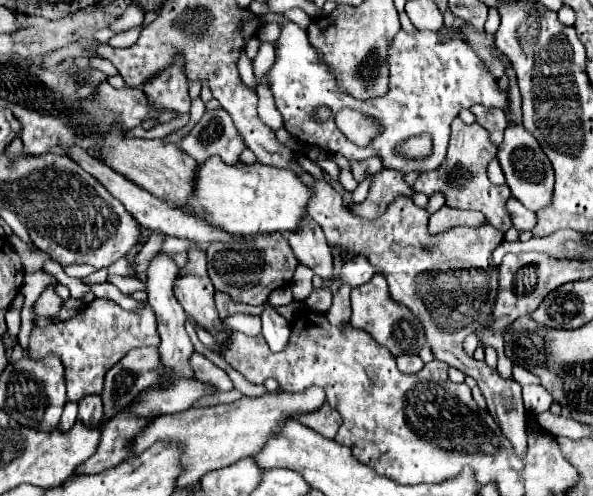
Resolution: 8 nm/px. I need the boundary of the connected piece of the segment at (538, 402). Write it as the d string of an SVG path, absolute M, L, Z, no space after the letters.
M542 385L524 387L524 407L530 413L542 413L552 405L552 395Z

